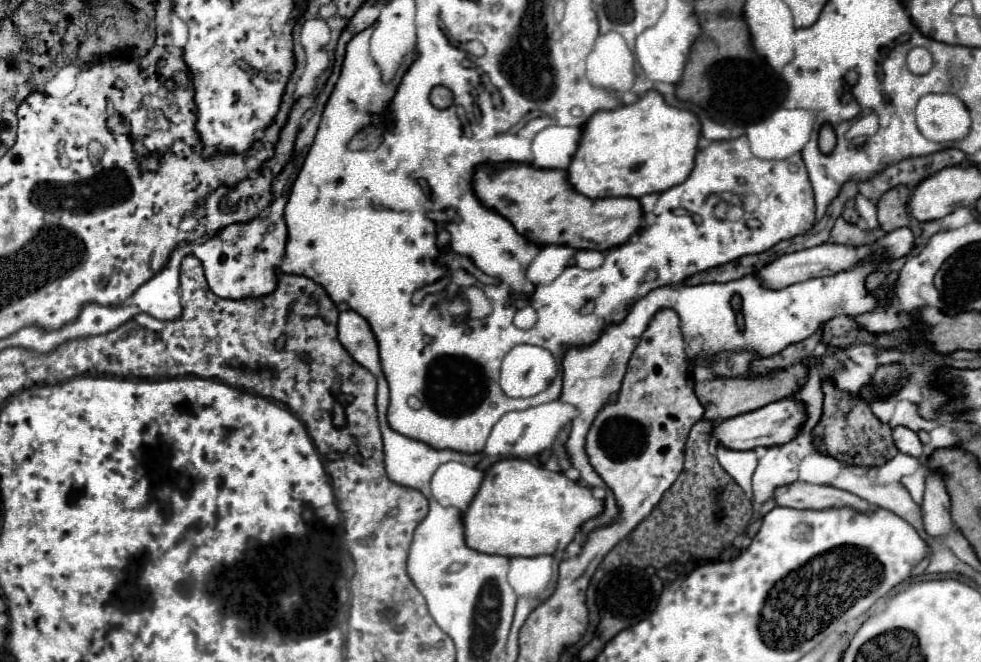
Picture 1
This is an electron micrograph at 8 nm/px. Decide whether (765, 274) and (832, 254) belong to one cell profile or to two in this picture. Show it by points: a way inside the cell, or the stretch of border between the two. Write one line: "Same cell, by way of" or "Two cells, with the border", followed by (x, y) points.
Same cell, by way of (779, 266)

